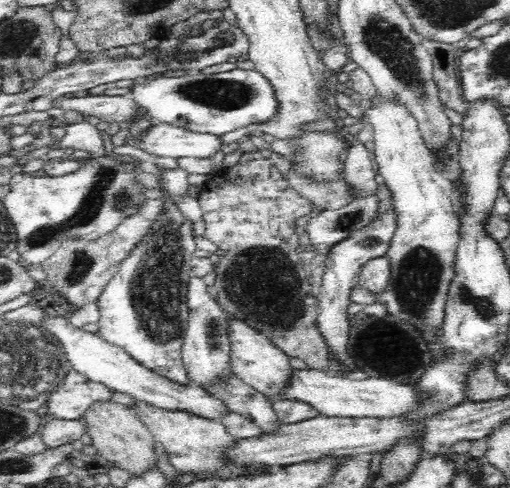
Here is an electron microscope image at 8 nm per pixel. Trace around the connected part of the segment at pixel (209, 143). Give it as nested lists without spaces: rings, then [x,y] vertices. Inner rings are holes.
[[[157,123],[142,136],[136,147],[162,158],[210,158],[222,144],[220,137],[213,134]]]

